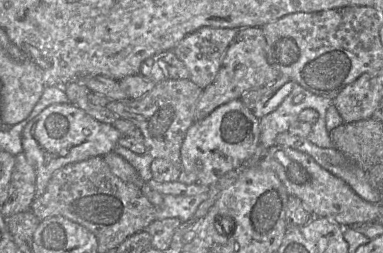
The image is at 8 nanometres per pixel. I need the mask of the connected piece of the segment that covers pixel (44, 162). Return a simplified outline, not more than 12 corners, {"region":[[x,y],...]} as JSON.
{"region":[[71,103],[23,130],[36,197],[67,165],[112,152],[119,132]]}

